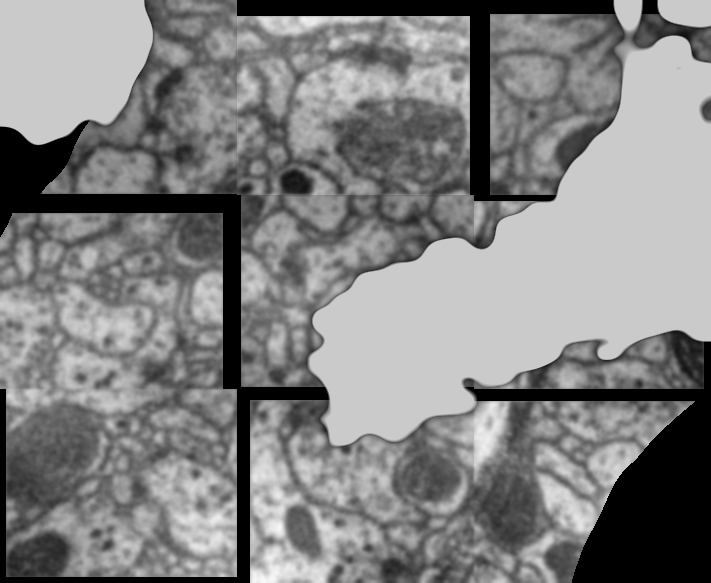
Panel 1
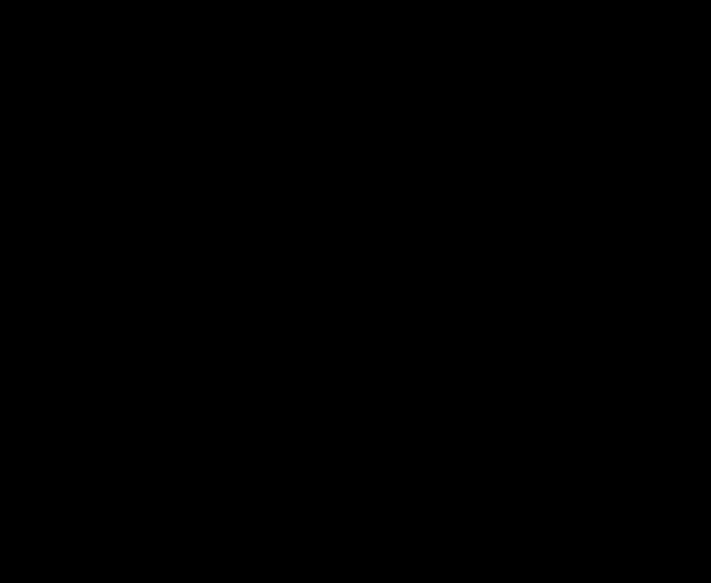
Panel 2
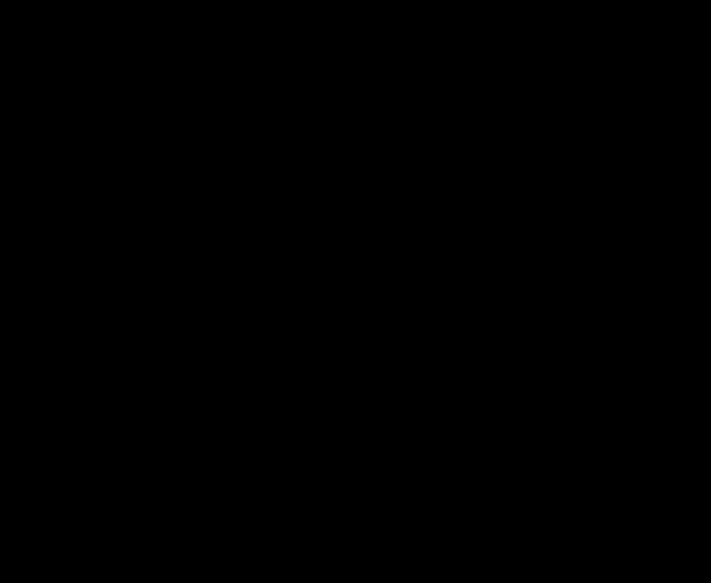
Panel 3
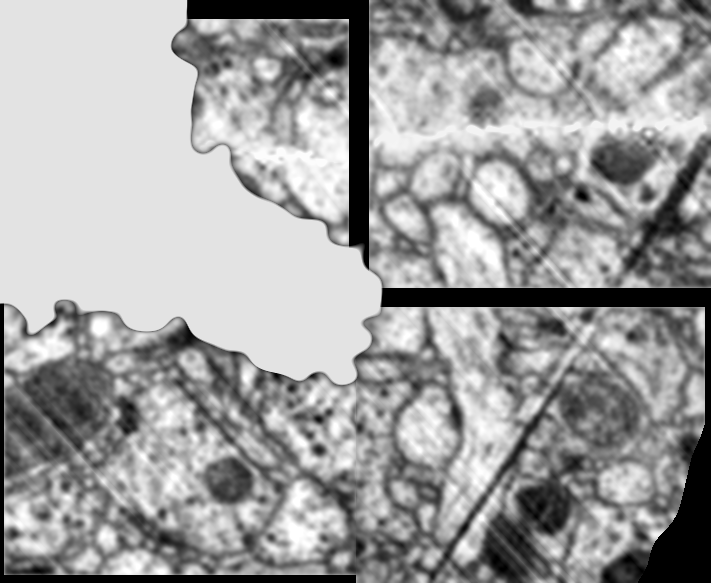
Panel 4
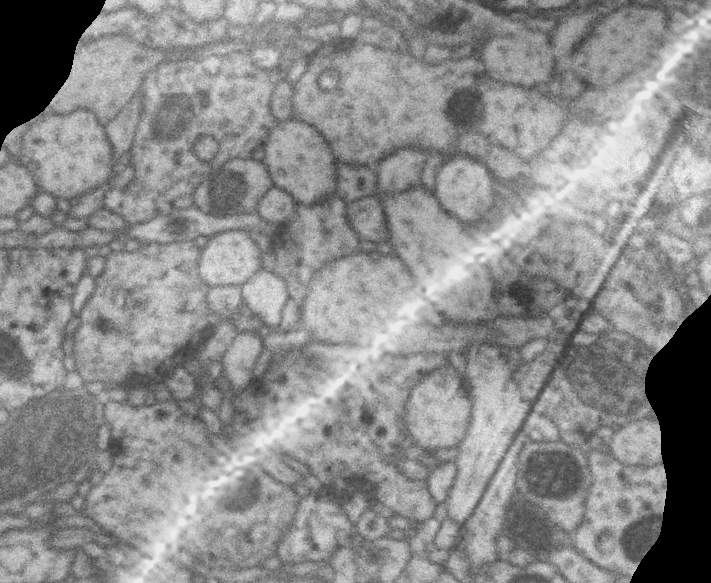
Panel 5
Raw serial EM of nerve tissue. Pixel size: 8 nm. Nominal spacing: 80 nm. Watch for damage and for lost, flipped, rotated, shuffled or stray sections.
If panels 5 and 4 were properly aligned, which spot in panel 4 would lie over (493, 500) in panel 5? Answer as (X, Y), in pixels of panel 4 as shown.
(477, 529)

